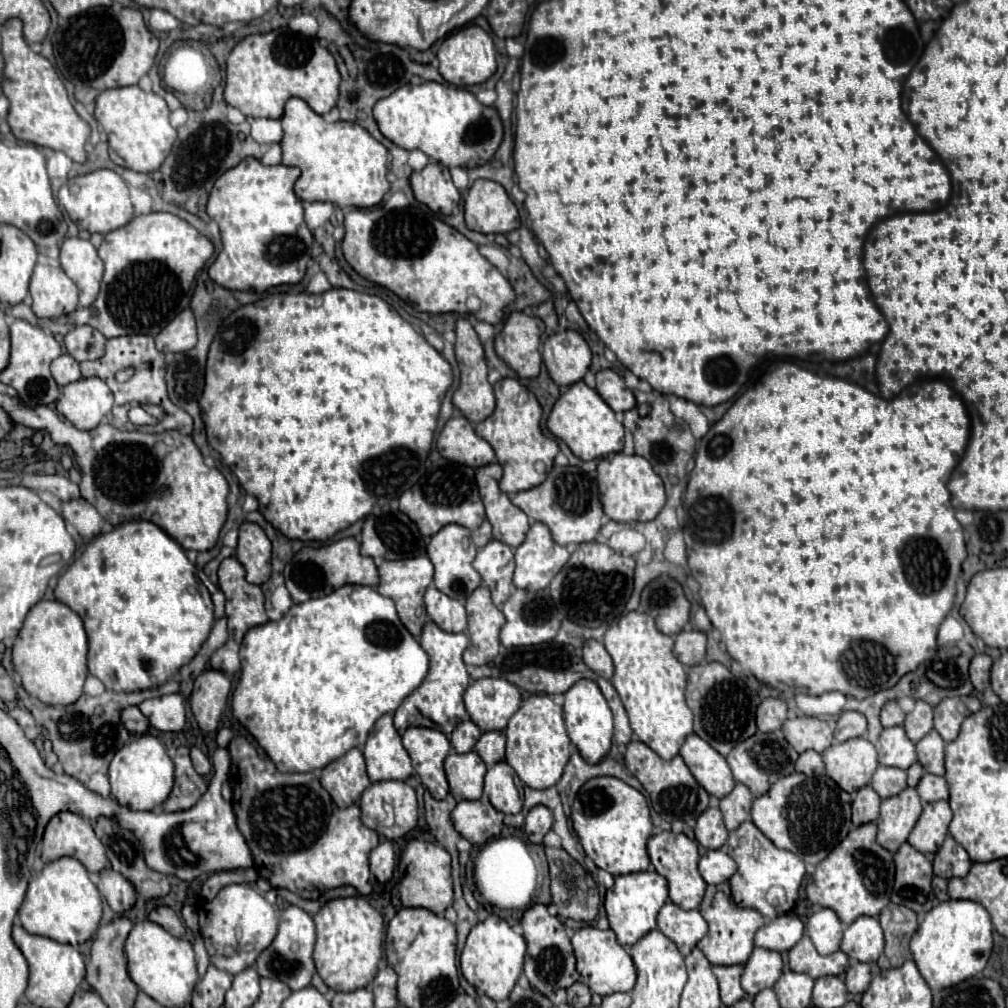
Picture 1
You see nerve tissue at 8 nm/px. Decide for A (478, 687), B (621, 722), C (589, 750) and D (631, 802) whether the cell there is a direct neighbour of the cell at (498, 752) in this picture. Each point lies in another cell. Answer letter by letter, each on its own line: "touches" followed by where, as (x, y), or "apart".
A: touches (492, 730)
B: apart
C: apart
D: apart

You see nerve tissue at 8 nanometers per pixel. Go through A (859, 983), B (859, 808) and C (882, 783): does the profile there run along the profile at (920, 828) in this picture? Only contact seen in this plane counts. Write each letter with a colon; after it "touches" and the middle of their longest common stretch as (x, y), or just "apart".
A: apart
B: apart
C: apart

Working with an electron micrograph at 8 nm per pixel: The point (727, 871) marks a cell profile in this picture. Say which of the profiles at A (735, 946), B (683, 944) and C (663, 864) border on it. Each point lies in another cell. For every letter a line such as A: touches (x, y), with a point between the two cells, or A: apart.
A: touches (715, 885)
B: apart
C: touches (698, 870)

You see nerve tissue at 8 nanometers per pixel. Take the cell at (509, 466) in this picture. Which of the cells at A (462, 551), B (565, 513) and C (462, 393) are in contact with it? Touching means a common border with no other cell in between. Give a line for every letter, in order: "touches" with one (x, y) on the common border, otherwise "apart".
A: apart
B: touches (535, 485)
C: touches (494, 406)

